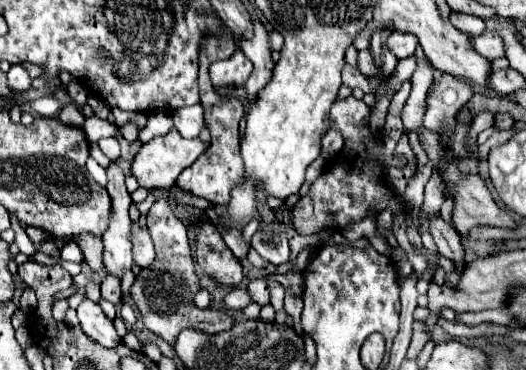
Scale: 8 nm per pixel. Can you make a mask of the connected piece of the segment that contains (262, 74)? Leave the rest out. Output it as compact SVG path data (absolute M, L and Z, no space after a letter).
M252 19L252 25L254 25L254 37L252 37L252 39L244 39L244 37L238 39L238 47L240 47L240 51L246 53L246 57L248 57L248 59L252 61L252 65L254 65L252 75L250 75L250 79L246 81L246 93L250 93L250 95L248 95L248 105L246 105L246 109L250 107L250 103L254 101L254 97L258 95L258 91L270 81L270 77L272 77L272 69L274 69L268 31L266 31L266 27L264 27L264 23L262 23L260 19Z

